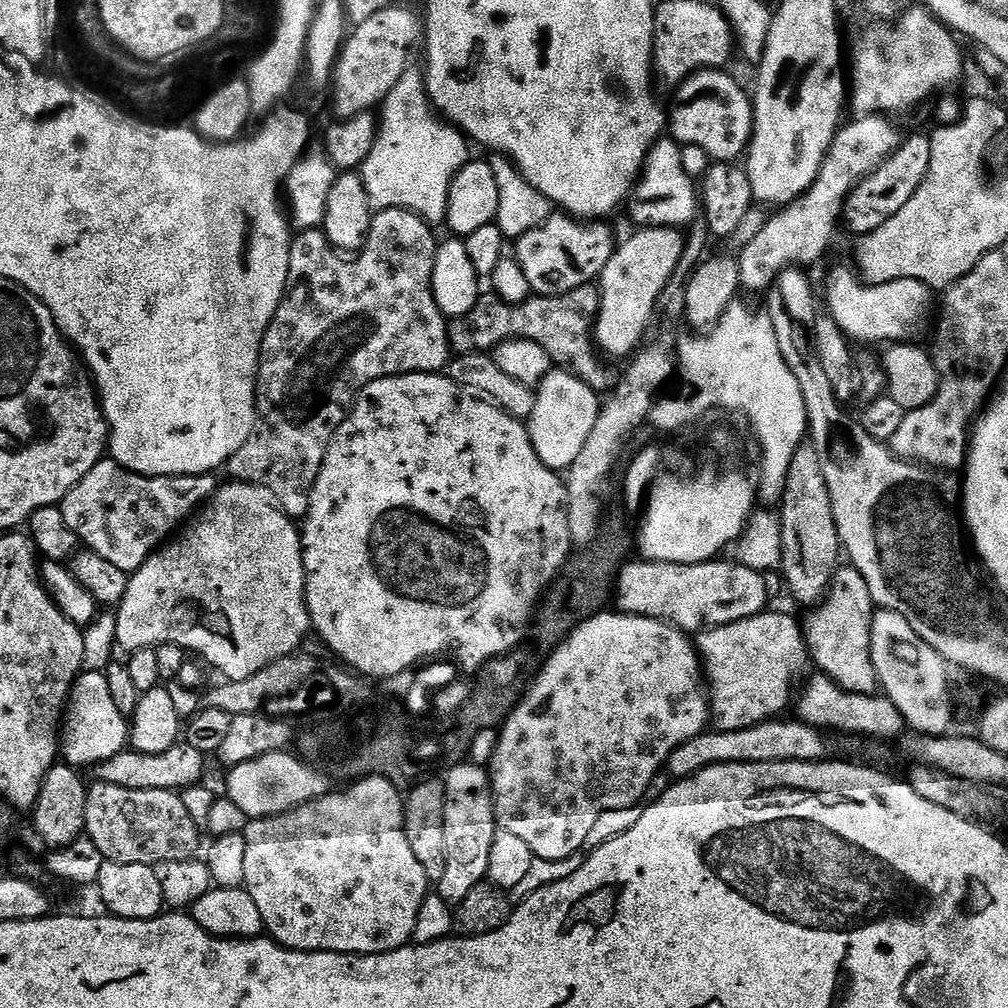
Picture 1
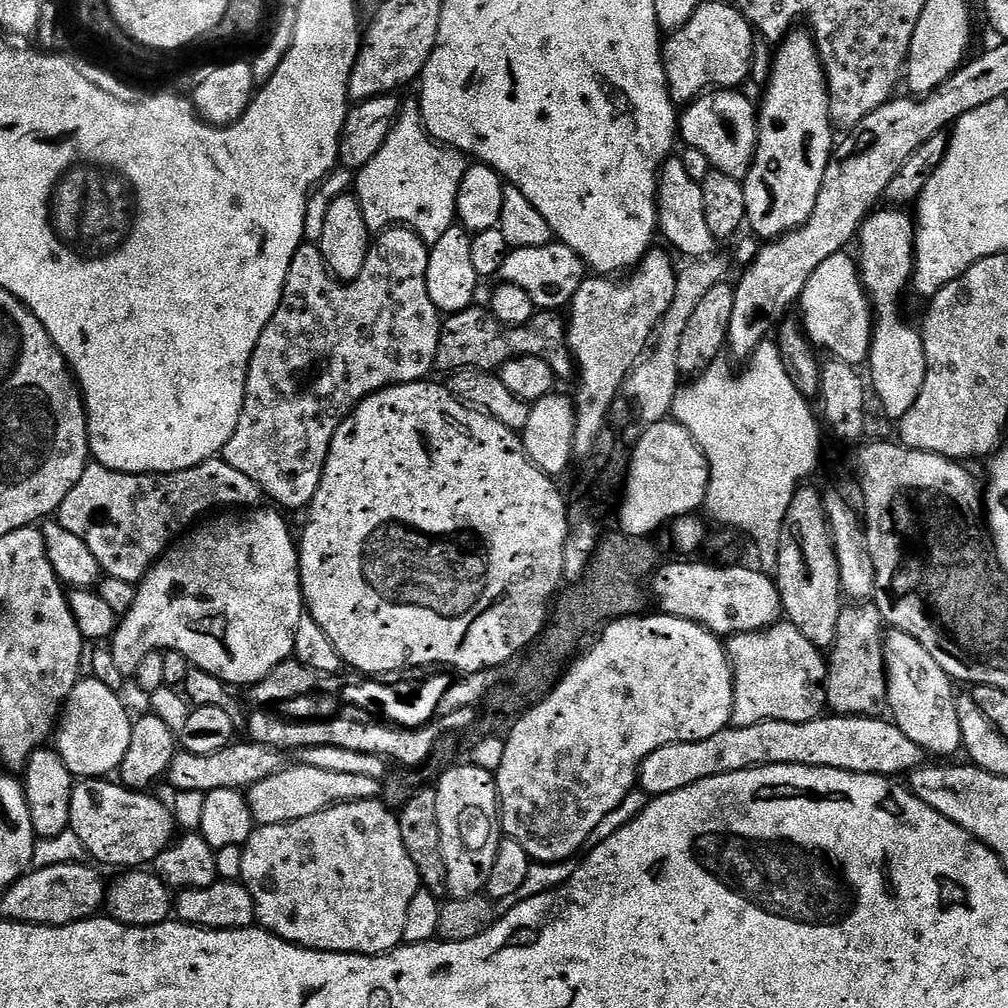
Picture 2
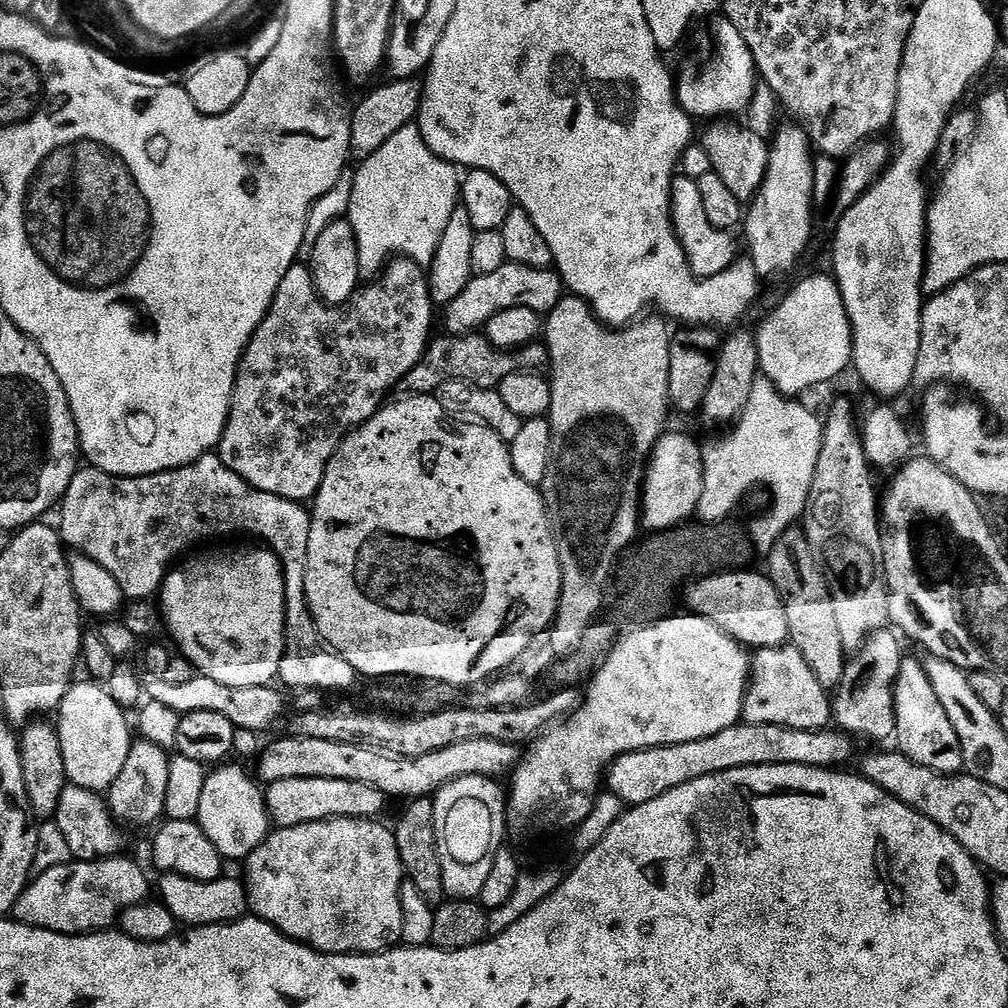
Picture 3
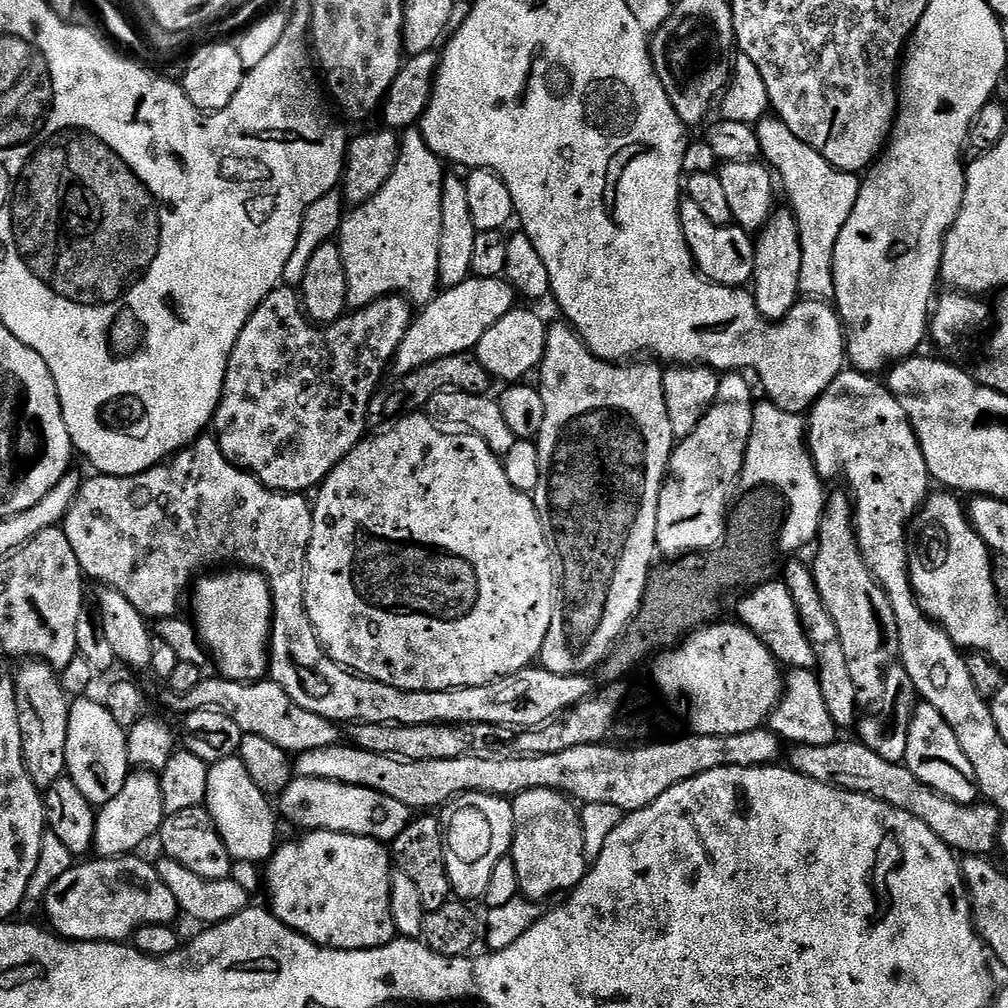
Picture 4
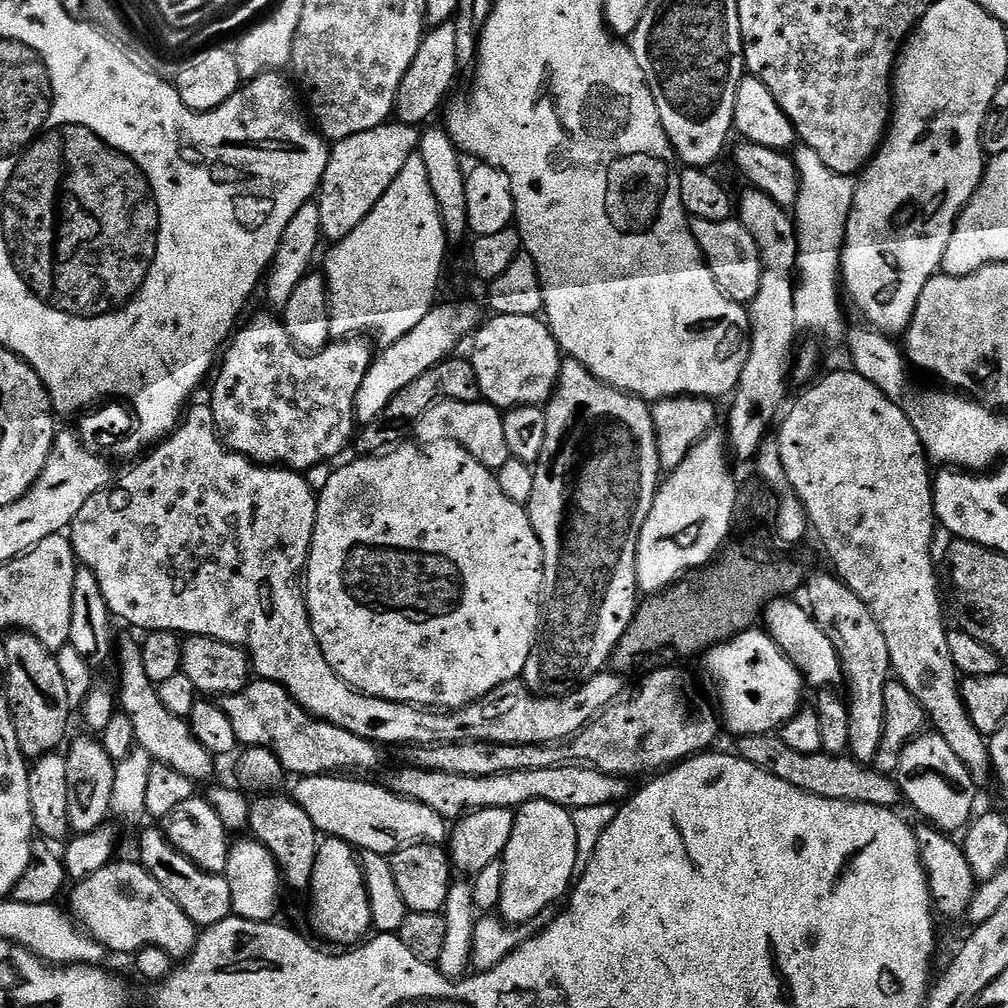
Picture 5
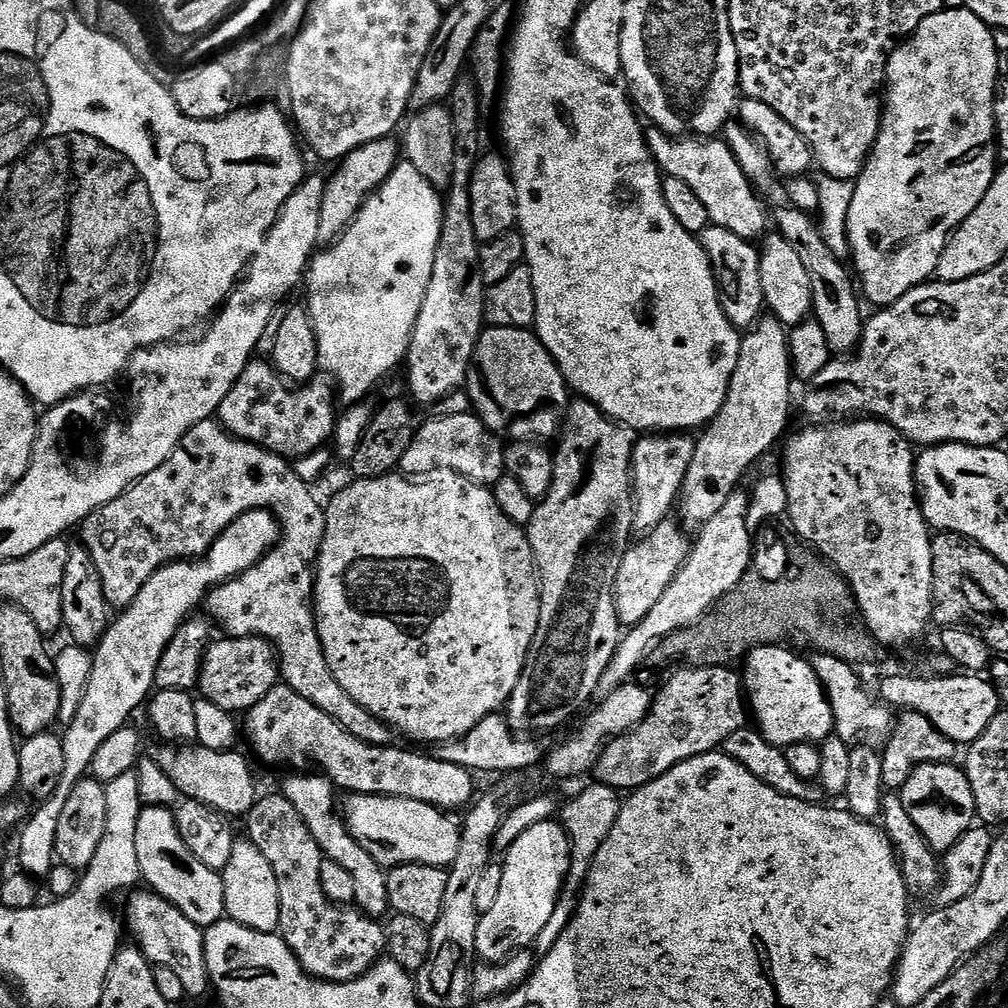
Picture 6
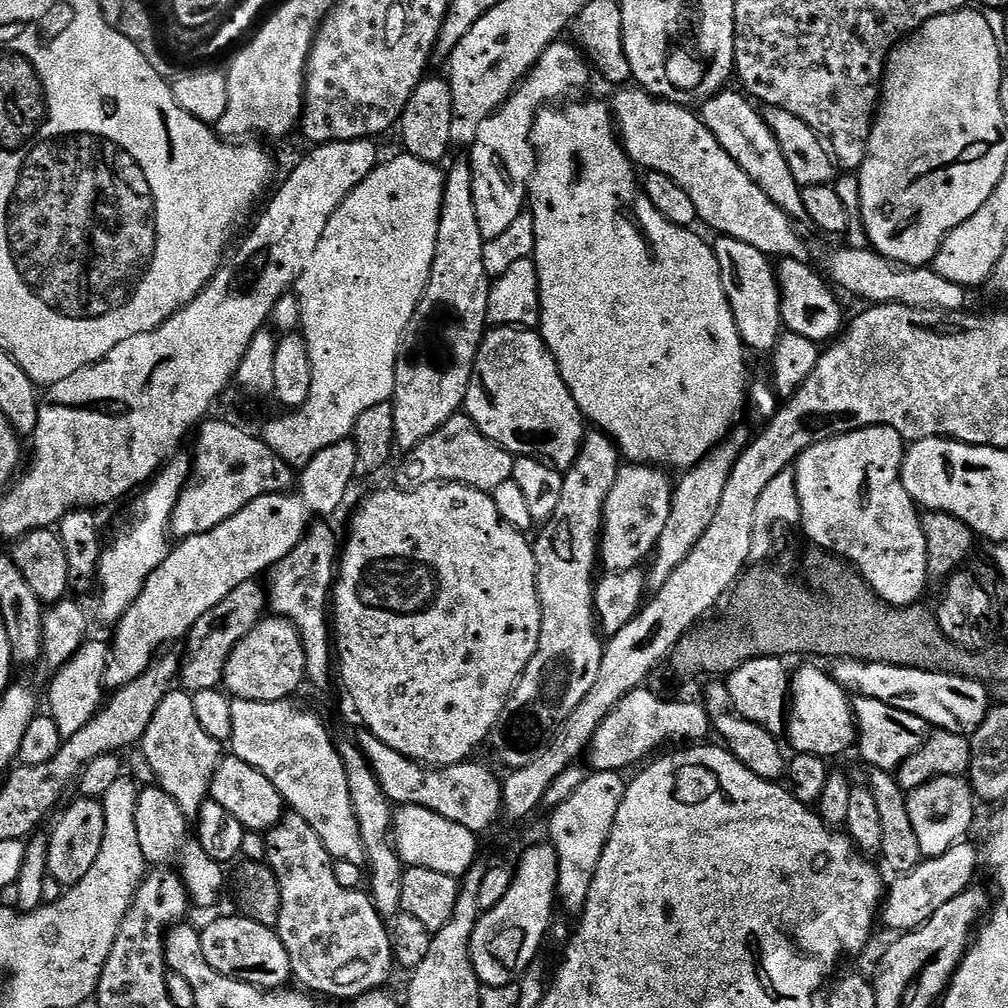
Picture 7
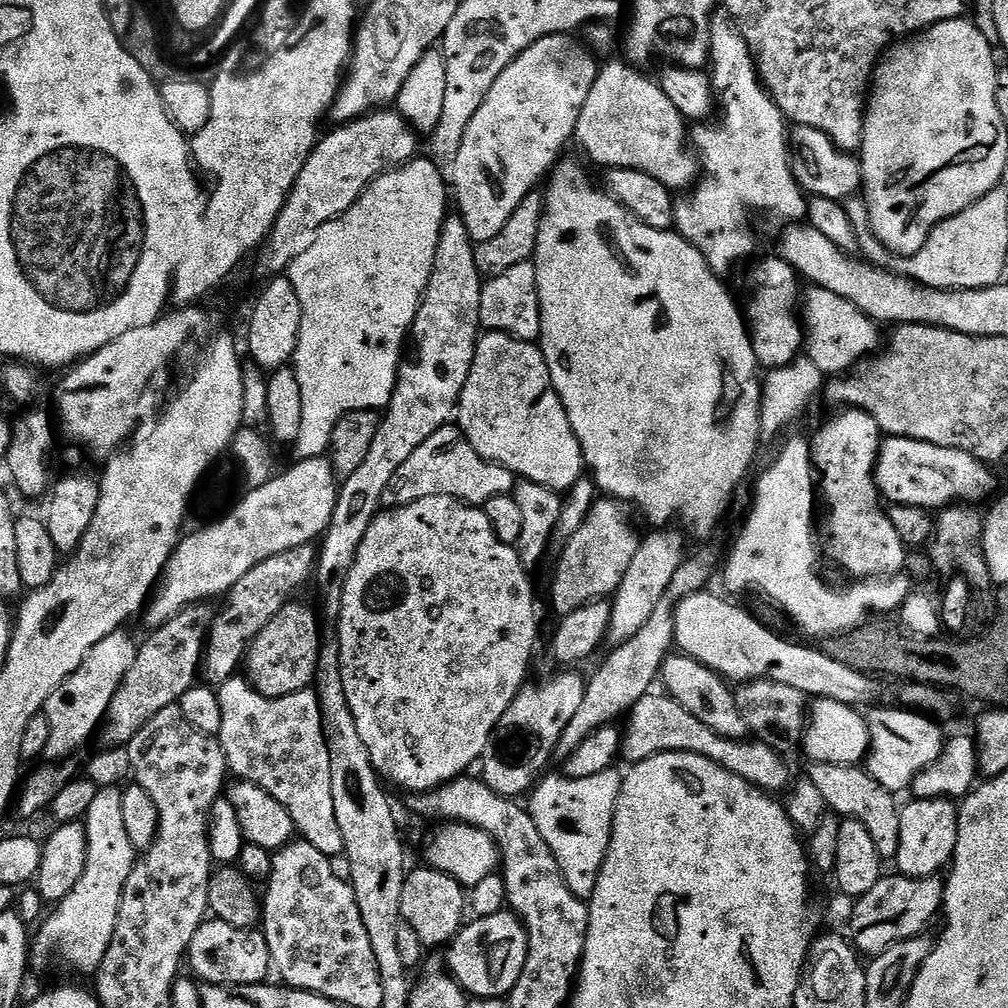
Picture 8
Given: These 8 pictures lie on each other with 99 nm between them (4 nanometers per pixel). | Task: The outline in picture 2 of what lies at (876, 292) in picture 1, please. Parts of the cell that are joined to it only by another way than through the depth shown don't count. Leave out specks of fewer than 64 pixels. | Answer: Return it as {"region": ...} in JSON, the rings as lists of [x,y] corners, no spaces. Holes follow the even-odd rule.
{"region":[[[847,251],[834,254],[810,274],[798,301],[799,319],[804,335],[817,349],[825,348],[835,359],[860,366],[867,361],[868,351],[872,349],[874,309],[860,282],[857,261],[848,255]]]}

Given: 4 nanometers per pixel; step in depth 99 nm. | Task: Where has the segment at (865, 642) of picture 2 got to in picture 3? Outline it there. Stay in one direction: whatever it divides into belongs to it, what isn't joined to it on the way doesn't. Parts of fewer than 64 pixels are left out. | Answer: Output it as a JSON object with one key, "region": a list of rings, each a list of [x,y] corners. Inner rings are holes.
{"region":[[[891,631],[873,634],[859,653],[845,663],[844,677],[834,696],[834,724],[853,738],[891,741],[896,735],[896,679],[902,653],[901,637]]]}

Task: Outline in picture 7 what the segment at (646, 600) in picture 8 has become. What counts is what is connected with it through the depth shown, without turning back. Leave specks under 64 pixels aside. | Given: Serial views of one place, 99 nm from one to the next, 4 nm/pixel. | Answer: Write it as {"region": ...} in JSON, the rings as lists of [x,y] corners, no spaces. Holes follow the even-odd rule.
{"region":[[[721,442],[700,461],[693,464],[683,473],[684,476],[675,485],[672,494],[670,516],[666,518],[666,526],[662,529],[660,540],[656,543],[654,559],[651,561],[652,573],[646,576],[647,583],[653,589],[661,588],[670,578],[670,574],[694,550],[698,538],[706,534],[706,526],[710,526],[710,518],[714,518],[714,510],[718,510],[718,502],[722,500],[722,490],[726,490],[726,482],[734,470],[736,460],[740,457],[741,445]]]}

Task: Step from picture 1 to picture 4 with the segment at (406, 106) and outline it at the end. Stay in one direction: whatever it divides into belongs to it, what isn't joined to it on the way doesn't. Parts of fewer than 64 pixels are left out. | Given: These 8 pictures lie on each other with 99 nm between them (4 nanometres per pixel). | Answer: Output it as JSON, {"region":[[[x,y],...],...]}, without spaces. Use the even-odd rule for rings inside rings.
{"region":[[[413,126],[399,137],[399,156],[396,162],[396,168],[390,174],[389,180],[371,200],[364,204],[353,207],[351,211],[345,215],[343,222],[340,224],[338,233],[338,243],[340,253],[342,254],[342,266],[346,266],[346,286],[348,287],[348,302],[353,309],[365,308],[370,302],[374,302],[383,296],[395,296],[397,294],[407,298],[413,305],[423,306],[435,298],[438,285],[440,284],[440,275],[438,274],[438,242],[442,234],[442,186],[446,175],[445,165],[440,157],[434,154],[434,150],[430,150],[430,146],[426,146],[426,138],[420,133],[419,127]]]}

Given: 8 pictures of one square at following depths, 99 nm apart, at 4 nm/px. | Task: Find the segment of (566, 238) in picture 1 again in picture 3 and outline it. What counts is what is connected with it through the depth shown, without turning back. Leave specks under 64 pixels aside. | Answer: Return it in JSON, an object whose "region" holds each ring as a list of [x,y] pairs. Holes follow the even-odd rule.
{"region":[[[509,262],[502,266],[502,270],[494,270],[494,274],[473,276],[466,290],[446,305],[445,312],[448,313],[444,316],[444,324],[448,328],[445,329],[452,334],[472,334],[483,329],[499,312],[511,308],[529,308],[547,314],[565,292],[559,275],[552,268],[530,268]]]}

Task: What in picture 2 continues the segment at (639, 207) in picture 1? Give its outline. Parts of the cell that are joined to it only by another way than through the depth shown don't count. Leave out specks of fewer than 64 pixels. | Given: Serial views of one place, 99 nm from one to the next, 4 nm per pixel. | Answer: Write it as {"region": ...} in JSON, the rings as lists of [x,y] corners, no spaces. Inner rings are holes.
{"region":[[[669,158],[660,169],[656,185],[656,206],[658,209],[658,232],[665,236],[684,258],[710,256],[718,248],[714,234],[710,234],[710,226],[706,223],[706,205],[702,202],[700,182],[686,174],[680,158]]]}

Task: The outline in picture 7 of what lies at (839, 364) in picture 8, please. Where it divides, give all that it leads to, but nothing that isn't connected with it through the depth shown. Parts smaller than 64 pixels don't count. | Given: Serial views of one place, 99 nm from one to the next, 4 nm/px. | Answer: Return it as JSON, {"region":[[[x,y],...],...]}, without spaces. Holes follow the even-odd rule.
{"region":[[[784,258],[775,269],[776,282],[780,285],[780,318],[783,327],[789,332],[800,334],[802,338],[817,342],[835,341],[845,327],[846,316],[844,320],[844,312],[836,301],[837,293],[830,287],[829,281],[808,266],[805,261]]]}

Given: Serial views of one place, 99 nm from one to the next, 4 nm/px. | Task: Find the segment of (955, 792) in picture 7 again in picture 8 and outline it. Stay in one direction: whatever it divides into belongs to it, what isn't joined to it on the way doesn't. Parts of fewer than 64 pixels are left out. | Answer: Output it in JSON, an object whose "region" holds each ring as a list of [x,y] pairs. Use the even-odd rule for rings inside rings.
{"region":[[[945,798],[913,799],[911,803],[900,808],[900,845],[894,864],[913,880],[927,880],[951,865],[958,842],[958,808]]]}

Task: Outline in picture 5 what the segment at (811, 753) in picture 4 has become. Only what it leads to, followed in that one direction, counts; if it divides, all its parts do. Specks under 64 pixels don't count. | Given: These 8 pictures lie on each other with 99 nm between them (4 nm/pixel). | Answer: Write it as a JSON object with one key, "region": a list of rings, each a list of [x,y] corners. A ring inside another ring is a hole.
{"region":[[[776,734],[741,736],[735,743],[735,751],[746,762],[765,768],[770,774],[782,778],[782,782],[790,782],[790,786],[798,786],[810,794],[883,808],[892,808],[896,803],[901,803],[900,785],[891,775],[877,772],[875,767],[859,764],[851,755],[829,756],[827,752],[821,750],[803,756],[798,754],[798,750],[790,750],[790,746],[786,746],[786,742]]]}

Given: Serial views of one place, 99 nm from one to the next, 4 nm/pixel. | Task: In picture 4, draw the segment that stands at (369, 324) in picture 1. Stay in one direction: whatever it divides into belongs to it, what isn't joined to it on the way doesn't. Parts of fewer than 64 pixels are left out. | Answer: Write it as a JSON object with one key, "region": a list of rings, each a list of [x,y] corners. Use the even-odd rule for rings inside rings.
{"region":[[[281,286],[275,288],[261,302],[258,310],[254,310],[254,314],[250,318],[250,322],[246,322],[242,334],[238,334],[238,342],[230,354],[230,362],[226,370],[226,382],[214,417],[214,435],[224,457],[236,467],[252,473],[261,484],[265,484],[266,487],[272,488],[276,492],[308,494],[319,489],[320,485],[324,483],[324,479],[334,470],[334,466],[338,462],[342,462],[342,458],[346,458],[346,454],[350,454],[350,450],[354,446],[358,446],[369,431],[368,407],[372,397],[381,387],[380,379],[383,378],[384,371],[386,373],[389,371],[391,362],[396,357],[398,346],[402,342],[402,338],[406,338],[406,330],[412,324],[413,319],[413,305],[405,297],[397,294],[378,298],[366,305],[365,308],[349,311],[332,324],[321,326],[309,320],[295,287]]]}

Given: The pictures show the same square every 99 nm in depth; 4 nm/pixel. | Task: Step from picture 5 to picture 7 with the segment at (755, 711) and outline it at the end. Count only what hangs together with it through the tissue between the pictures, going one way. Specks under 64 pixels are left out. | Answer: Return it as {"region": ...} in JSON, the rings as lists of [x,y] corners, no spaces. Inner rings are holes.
{"region":[[[800,668],[790,680],[790,707],[786,713],[786,740],[792,743],[792,752],[811,756],[840,756],[858,740],[856,718],[852,714],[852,700],[849,693],[827,671],[818,668]]]}

